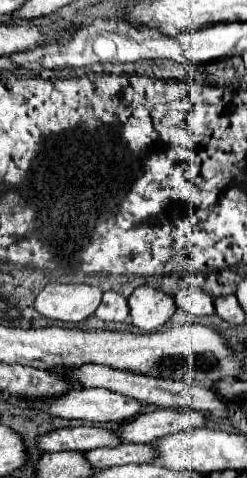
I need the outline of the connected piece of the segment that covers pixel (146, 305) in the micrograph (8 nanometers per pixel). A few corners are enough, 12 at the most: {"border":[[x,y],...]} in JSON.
{"border":[[151,286],[129,296],[133,326],[159,330],[175,300]]}

